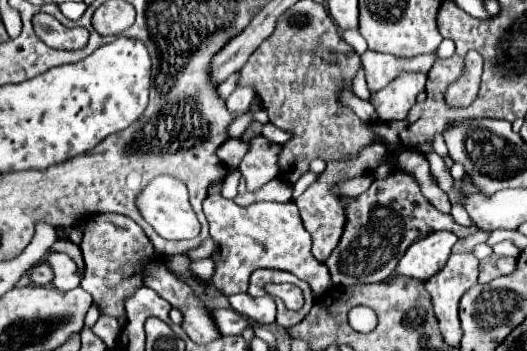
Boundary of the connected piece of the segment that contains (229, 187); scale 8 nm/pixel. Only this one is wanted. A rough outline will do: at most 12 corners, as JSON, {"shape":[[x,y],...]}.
{"shape":[[239,172],[225,178],[221,196],[235,198]]}

